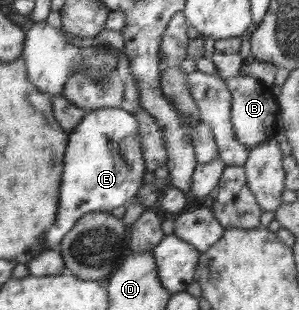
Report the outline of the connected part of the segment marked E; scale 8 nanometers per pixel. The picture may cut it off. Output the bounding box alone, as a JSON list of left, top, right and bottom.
[45,107,143,250]

